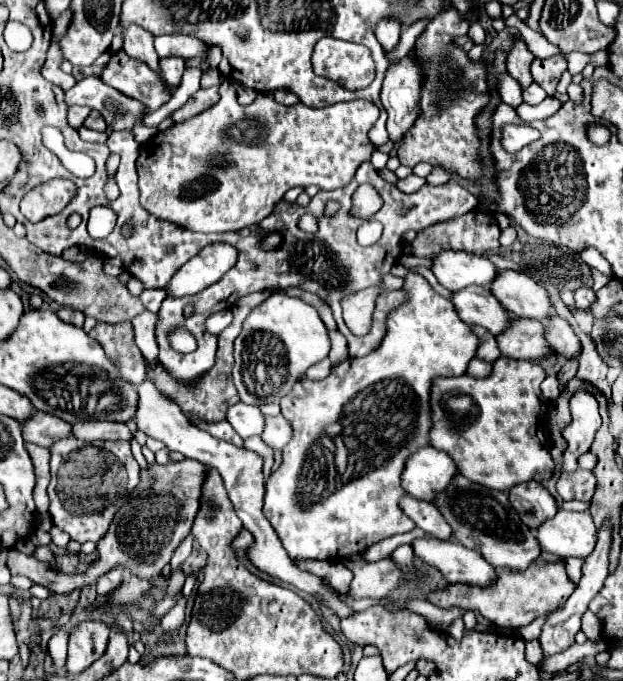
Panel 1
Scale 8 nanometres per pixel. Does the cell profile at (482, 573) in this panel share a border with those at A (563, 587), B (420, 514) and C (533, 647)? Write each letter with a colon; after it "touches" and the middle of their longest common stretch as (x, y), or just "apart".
A: touches (476, 585)
B: touches (441, 539)
C: apart

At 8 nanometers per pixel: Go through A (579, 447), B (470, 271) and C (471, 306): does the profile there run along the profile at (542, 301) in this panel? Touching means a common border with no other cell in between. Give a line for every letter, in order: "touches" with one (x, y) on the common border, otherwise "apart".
A: apart
B: touches (494, 279)
C: touches (501, 304)

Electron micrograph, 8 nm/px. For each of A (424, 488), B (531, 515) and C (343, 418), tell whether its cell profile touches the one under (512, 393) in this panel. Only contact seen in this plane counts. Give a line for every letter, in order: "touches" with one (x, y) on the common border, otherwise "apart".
A: touches (447, 455)
B: touches (524, 482)
C: touches (430, 399)

